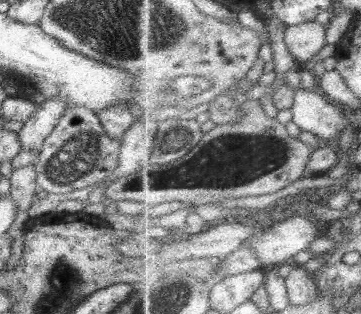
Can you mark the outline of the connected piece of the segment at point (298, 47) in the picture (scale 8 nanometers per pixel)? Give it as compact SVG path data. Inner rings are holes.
M317 21L292 25L286 31L287 45L299 62L308 62L324 52L328 44L328 24Z

